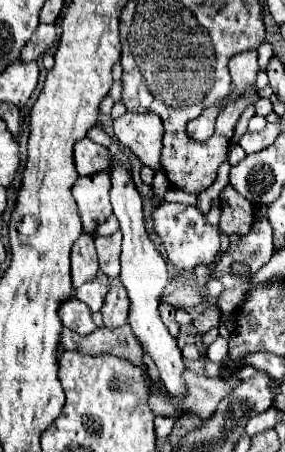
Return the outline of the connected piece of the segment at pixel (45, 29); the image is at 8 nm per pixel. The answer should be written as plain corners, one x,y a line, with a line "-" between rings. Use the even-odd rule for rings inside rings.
40,24
34,32
34,36
30,38
30,42
24,46
20,60
22,62
36,62
44,52
48,52
52,48
56,40
56,26
54,24

